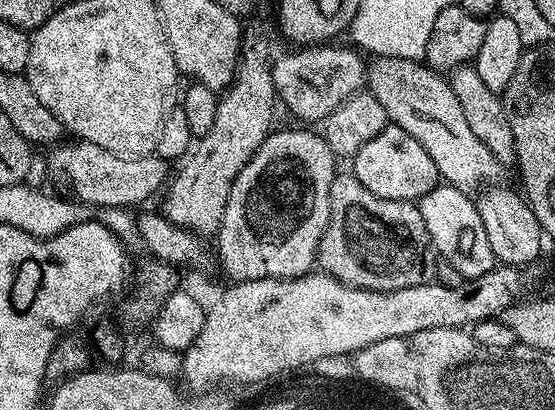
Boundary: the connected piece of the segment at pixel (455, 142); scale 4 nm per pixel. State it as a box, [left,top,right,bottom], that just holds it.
[367,56,503,193]

